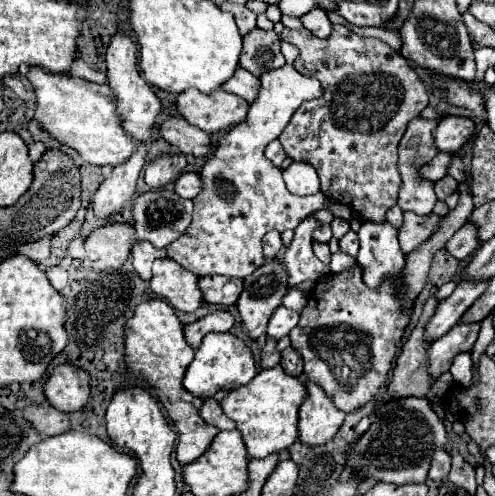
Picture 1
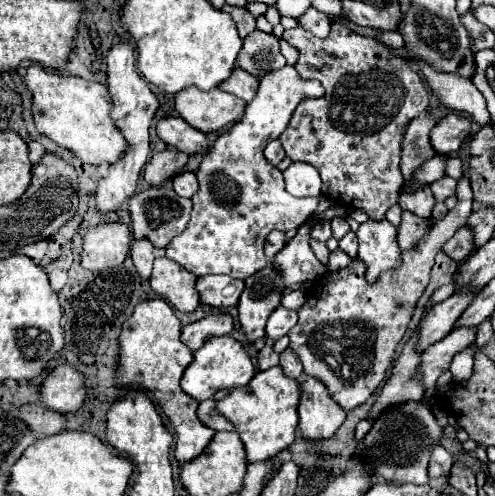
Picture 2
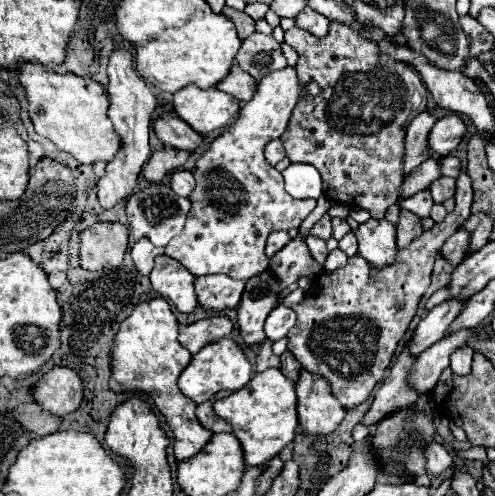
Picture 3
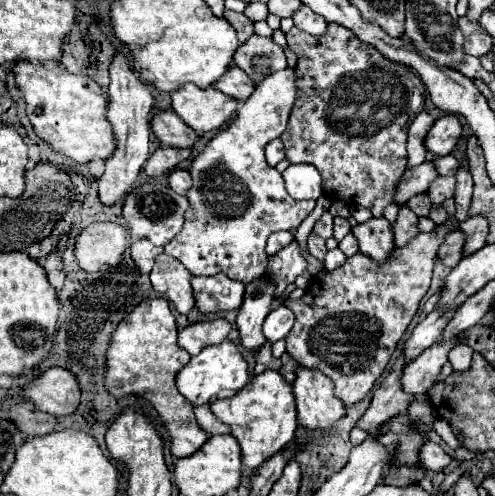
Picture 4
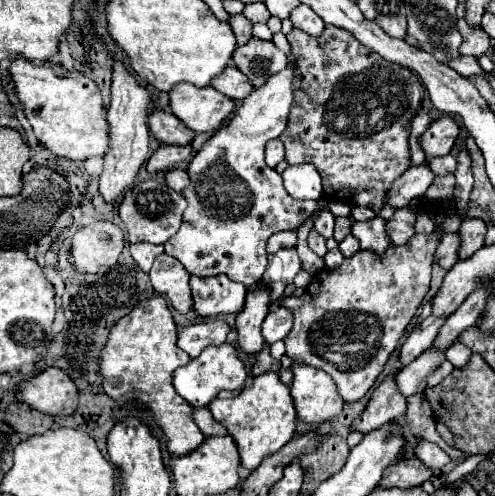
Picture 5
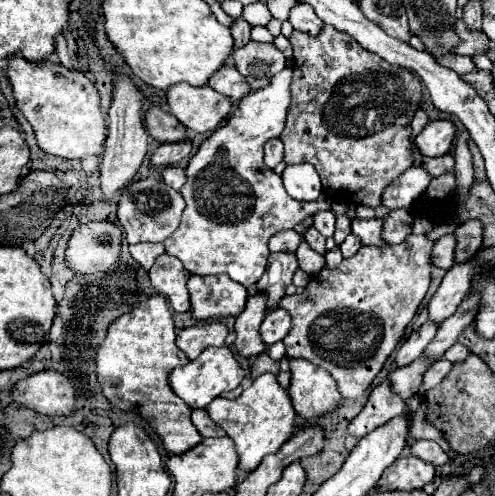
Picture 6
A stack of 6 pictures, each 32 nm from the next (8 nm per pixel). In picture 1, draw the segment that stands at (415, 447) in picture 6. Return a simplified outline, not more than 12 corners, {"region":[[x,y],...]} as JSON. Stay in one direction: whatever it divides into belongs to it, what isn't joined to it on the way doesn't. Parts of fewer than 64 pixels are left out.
{"region":[[434,450],[428,478],[440,480],[450,472],[450,454]]}

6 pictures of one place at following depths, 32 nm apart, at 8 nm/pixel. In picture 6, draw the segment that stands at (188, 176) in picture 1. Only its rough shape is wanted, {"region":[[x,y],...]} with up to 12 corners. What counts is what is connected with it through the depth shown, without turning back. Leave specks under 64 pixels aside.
{"region":[[164,168],[162,178],[170,188],[180,190],[186,182],[184,170]]}

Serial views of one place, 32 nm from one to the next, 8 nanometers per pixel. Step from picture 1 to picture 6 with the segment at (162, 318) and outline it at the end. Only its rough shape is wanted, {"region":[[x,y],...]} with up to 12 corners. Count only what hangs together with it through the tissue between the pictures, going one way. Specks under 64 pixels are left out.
{"region":[[164,296],[116,318],[96,350],[102,394],[170,454],[202,438],[168,386],[188,364]]}

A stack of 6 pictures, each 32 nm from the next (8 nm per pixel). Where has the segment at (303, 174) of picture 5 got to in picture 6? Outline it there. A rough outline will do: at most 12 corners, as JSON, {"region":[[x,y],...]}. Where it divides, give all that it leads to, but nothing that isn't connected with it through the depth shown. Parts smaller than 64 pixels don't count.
{"region":[[312,164],[286,166],[282,172],[288,196],[300,202],[322,192]]}

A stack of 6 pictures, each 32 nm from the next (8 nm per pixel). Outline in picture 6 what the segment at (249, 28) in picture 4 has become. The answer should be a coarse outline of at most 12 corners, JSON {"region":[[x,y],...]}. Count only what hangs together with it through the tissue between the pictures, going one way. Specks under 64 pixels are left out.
{"region":[[238,18],[232,26],[234,48],[250,42],[250,24]]}

